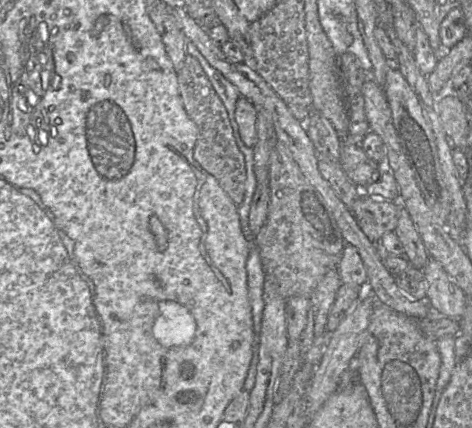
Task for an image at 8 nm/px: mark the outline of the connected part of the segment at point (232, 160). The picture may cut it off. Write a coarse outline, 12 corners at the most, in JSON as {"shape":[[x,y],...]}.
{"shape":[[200,63],[178,71],[194,159],[238,206],[247,178],[227,110]]}

